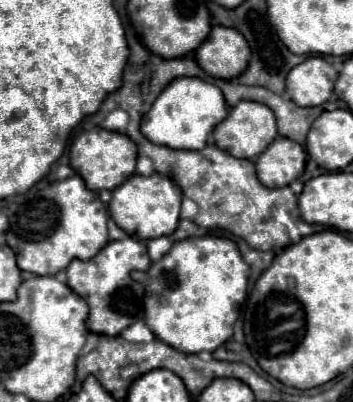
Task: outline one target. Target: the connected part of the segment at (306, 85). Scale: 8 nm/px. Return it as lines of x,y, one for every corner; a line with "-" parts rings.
312,56
288,72
286,92
296,106
320,106
330,98
336,78
336,70
326,60

